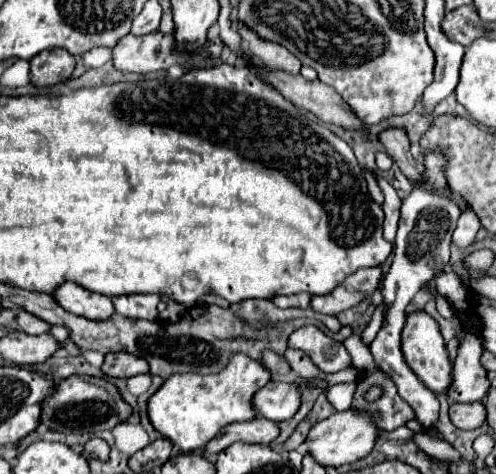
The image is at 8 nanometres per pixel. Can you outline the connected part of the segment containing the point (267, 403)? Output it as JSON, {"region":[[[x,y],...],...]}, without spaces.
{"region":[[[271,379],[261,391],[253,395],[253,411],[257,417],[265,417],[269,421],[281,423],[291,419],[301,403],[301,395],[297,391],[297,385],[287,381]]]}

